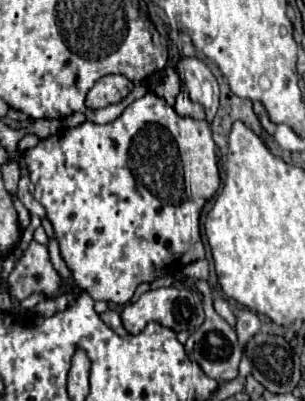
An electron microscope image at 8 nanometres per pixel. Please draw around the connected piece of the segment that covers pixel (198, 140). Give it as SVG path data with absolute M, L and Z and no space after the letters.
M146 92L142 98L134 100L122 112L122 116L118 116L114 122L94 124L94 122L86 120L84 124L80 124L76 128L62 128L54 136L40 140L34 148L24 150L22 158L28 166L30 180L36 186L36 198L46 208L48 218L56 230L56 238L60 242L62 256L74 272L74 282L84 292L88 292L94 300L128 304L138 284L152 282L166 274L176 274L186 264L204 258L204 244L200 238L200 210L206 204L206 200L210 200L216 194L216 190L220 186L220 176L218 176L218 166L216 166L216 144L212 140L210 124L206 120L192 120L190 116L180 116L170 104L164 104L164 100L160 100L160 96L152 96L152 92Z

